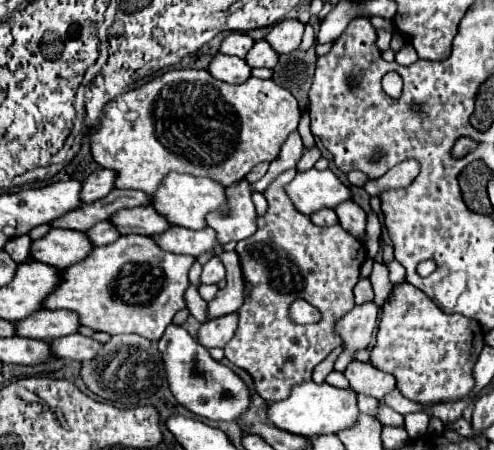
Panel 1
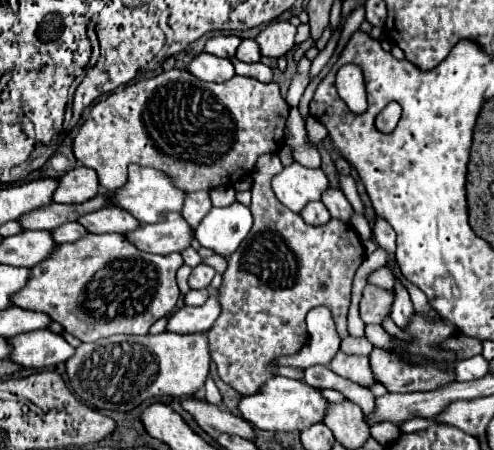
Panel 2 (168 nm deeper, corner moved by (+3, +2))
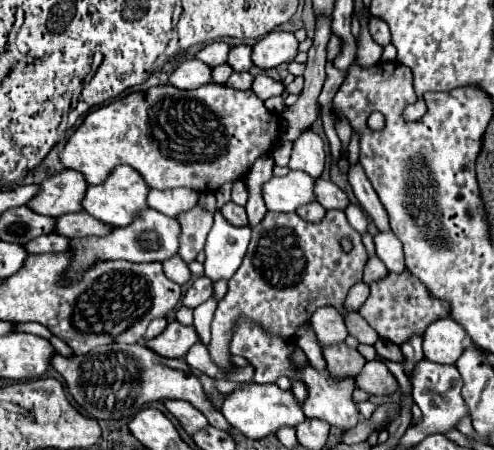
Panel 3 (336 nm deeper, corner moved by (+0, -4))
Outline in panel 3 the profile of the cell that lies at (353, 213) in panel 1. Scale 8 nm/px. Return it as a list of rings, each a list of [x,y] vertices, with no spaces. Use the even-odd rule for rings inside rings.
[[[317,179],[317,187],[315,187],[315,195],[317,201],[329,211],[329,209],[339,209],[345,211],[349,205],[347,195],[333,183],[333,181],[325,181],[325,179]]]

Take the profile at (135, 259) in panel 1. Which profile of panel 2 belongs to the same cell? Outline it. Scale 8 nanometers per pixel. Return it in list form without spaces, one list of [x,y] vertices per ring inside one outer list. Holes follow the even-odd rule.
[[[90,235],[82,241],[62,243],[42,265],[30,269],[26,287],[14,293],[12,305],[46,313],[82,343],[126,333],[146,335],[150,325],[170,315],[180,297],[176,271],[182,265],[180,253],[154,255],[138,251],[124,235]]]

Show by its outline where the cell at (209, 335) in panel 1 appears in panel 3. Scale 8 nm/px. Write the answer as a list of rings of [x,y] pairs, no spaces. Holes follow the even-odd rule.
[[[113,343],[95,347],[85,355],[71,357],[55,355],[51,365],[63,375],[71,397],[95,419],[131,419],[145,403],[161,399],[183,399],[203,411],[213,427],[231,429],[221,411],[215,409],[211,399],[205,395],[199,377],[191,373],[191,367],[185,359],[161,357],[143,343]]]

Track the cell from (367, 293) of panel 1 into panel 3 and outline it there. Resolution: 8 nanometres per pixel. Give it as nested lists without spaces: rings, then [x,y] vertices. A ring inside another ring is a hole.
[[[407,269],[401,275],[389,273],[385,279],[371,283],[371,293],[363,307],[359,309],[359,315],[379,333],[381,339],[389,339],[397,345],[401,345],[409,335],[423,333],[425,327],[441,317],[449,317],[449,307],[443,301],[433,299],[427,289],[415,279]]]

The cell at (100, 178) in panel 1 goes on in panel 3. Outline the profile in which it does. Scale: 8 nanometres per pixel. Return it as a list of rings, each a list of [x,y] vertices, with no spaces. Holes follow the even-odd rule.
[[[65,169],[41,183],[41,191],[33,197],[33,203],[29,203],[29,207],[33,207],[33,211],[39,215],[49,217],[81,211],[87,187],[89,185],[85,181],[85,175],[73,169]]]

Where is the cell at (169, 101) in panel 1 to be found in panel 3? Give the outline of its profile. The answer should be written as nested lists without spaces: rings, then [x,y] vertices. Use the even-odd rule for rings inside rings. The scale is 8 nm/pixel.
[[[209,83],[199,89],[157,85],[147,91],[129,93],[89,113],[79,125],[79,129],[69,137],[61,153],[61,161],[67,169],[77,169],[79,173],[83,173],[89,185],[101,185],[115,167],[131,165],[153,189],[165,191],[187,187],[197,193],[215,193],[225,183],[243,179],[261,155],[273,151],[279,139],[281,119],[271,113],[251,89],[241,91],[217,83]]]

